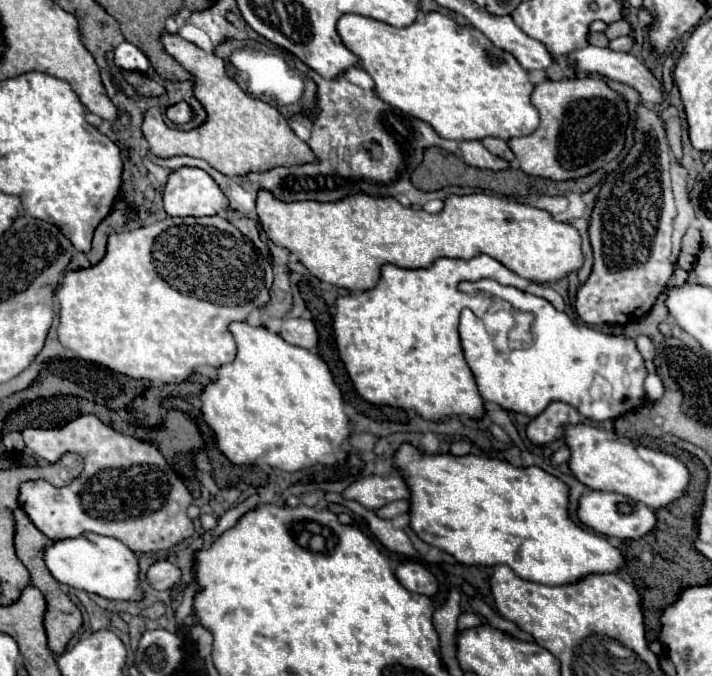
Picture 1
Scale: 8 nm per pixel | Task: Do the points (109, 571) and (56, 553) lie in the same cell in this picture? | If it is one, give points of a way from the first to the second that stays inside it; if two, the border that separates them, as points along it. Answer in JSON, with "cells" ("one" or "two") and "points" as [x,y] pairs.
{"cells":"one","points":[[84,558]]}

